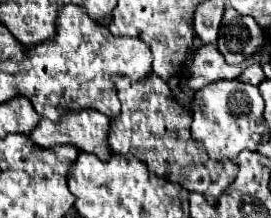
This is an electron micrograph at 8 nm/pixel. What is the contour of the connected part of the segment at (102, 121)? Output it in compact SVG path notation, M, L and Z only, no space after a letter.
M82 110L80 114L66 114L60 122L48 122L46 118L30 132L30 138L38 146L74 144L82 152L96 154L100 160L108 160L108 126L110 118L96 110Z

